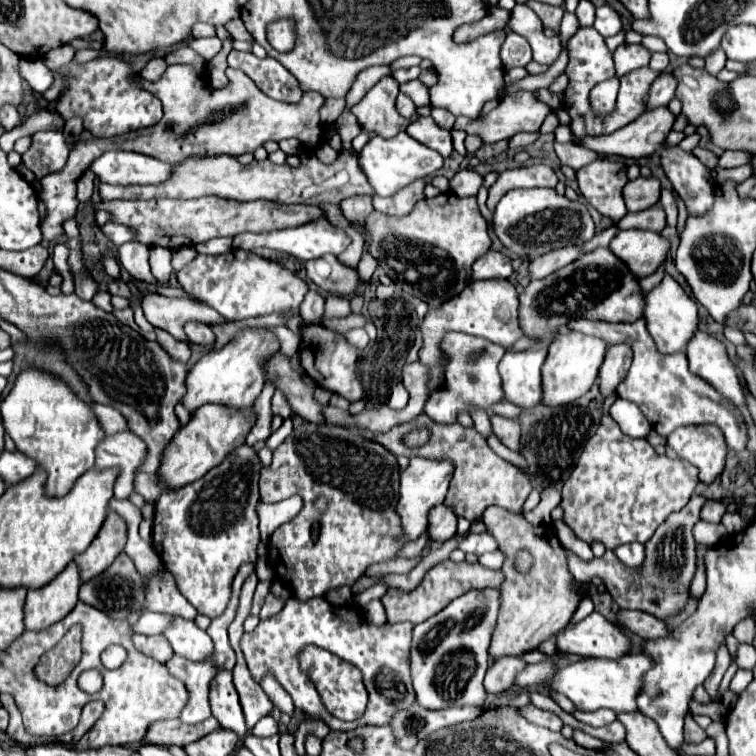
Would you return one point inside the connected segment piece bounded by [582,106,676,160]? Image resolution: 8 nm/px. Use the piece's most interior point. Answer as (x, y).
(647, 133)

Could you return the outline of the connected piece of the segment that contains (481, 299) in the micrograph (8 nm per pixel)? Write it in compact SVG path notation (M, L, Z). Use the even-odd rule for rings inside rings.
M472 280L458 296L450 298L442 308L428 312L420 324L424 346L420 350L420 362L426 366L438 366L442 362L440 342L446 332L464 332L472 336L484 336L494 344L510 348L520 336L518 326L518 292L508 280Z

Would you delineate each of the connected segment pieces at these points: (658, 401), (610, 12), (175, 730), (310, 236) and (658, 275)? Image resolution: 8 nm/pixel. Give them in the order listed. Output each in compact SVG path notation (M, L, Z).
M574 320L568 324L572 330L578 330L582 334L598 336L600 340L606 340L608 346L614 344L628 344L634 352L632 366L628 370L628 376L618 386L618 396L626 398L640 406L640 410L646 414L648 422L660 436L668 436L672 430L680 426L690 424L716 424L722 428L726 436L726 444L732 450L746 450L748 444L748 432L746 422L742 420L742 414L730 400L726 400L720 392L716 392L706 380L700 380L700 376L692 374L688 370L688 360L684 352L676 354L662 354L658 352L650 332L646 330L644 320L636 320L630 324L610 324L610 322L594 322L594 320Z
M608 4L606 6L600 6L596 10L596 22L594 22L594 28L604 36L614 36L622 30L622 22L620 22L620 16L616 14L614 8L610 8Z
M210 716L208 720L204 720L202 724L182 724L178 718L174 720L158 720L156 724L150 724L144 742L148 744L160 744L160 746L168 746L168 744L178 744L178 746L186 746L190 742L196 742L198 738L206 736L208 732L212 732L214 728L220 728L220 724Z
M314 220L308 222L304 226L298 228L288 228L288 230L274 230L274 232L264 232L264 234L252 234L252 232L242 232L240 236L234 236L234 248L242 248L252 252L254 248L272 248L272 250L280 250L286 254L292 254L300 260L312 260L312 258L320 258L324 254L334 254L338 256L340 252L344 252L350 246L350 238L348 234L344 234L340 228L332 226L326 220Z
M660 266L652 276L646 276L646 278L642 278L640 280L640 284L642 284L642 292L650 292L654 286L658 286L660 284L660 280L662 280L662 276L664 276L664 268Z

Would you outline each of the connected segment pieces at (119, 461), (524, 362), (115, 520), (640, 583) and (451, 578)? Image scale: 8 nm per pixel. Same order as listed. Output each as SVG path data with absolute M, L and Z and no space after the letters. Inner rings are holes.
M118 432L114 436L104 436L96 448L94 470L118 468L118 478L114 482L114 496L128 498L134 490L136 468L146 456L146 444L132 432Z
M532 346L524 352L506 352L500 360L504 400L518 408L532 408L542 398L542 364L546 360L544 346Z
M110 510L98 536L92 540L88 550L74 558L82 582L102 574L124 550L124 546L126 546L126 522L116 512Z
M694 494L688 504L680 510L668 516L654 536L646 542L646 564L642 568L628 568L622 564L612 550L606 550L602 558L592 558L590 562L584 564L584 568L578 574L572 574L578 582L588 582L594 576L602 578L604 586L608 586L610 596L620 608L630 608L630 610L642 610L652 616L662 616L666 620L668 616L676 616L682 606L688 602L690 596L690 582L696 574L698 568L698 558L696 558L696 540L692 536L692 526L700 520L700 508L708 498Z
M444 560L440 564L436 564L434 568L430 568L430 572L426 572L426 578L422 578L422 584L418 584L418 588L414 588L412 592L398 592L398 588L390 588L384 596L382 596L382 604L386 608L386 616L390 624L396 622L424 622L430 616L438 614L440 610L444 610L454 598L466 594L468 590L474 588L498 588L502 584L502 572L500 570L488 570L482 564L468 564L468 562L452 562L452 560Z

